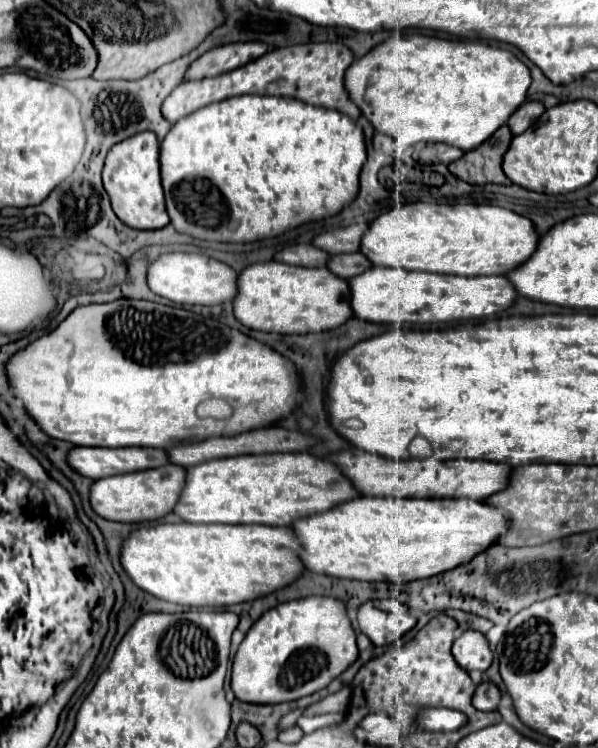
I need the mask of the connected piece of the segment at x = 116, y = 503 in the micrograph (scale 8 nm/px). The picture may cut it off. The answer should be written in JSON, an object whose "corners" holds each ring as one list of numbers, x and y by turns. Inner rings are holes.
{"corners":[[162,465,156,469,104,477,90,485,90,507,108,521,154,521,174,509,174,501,178,501,178,489,182,489,182,477,186,477,186,469,178,469,178,465]]}

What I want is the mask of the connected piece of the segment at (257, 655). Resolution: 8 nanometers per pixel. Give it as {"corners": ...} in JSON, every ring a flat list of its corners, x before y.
{"corners":[[306,597,266,611,246,633,232,665,232,691,248,703,296,701,324,689,358,657,346,607,334,597]]}

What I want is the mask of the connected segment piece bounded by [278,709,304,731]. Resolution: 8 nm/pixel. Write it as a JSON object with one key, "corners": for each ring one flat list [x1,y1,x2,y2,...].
{"corners":[[294,709,294,711,290,711,288,715,284,715,284,717,280,719,280,723,278,723,278,731,284,731,284,729,288,729,288,727,294,727,294,725,296,725,296,719,298,719,302,713,304,713,304,709]]}

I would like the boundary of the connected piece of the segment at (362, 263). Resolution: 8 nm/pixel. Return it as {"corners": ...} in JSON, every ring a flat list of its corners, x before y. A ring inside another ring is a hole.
{"corners":[[342,253,334,255,326,263,328,271,332,271,340,279,350,279,354,273,362,273,362,269,370,269,370,261,362,253]]}

